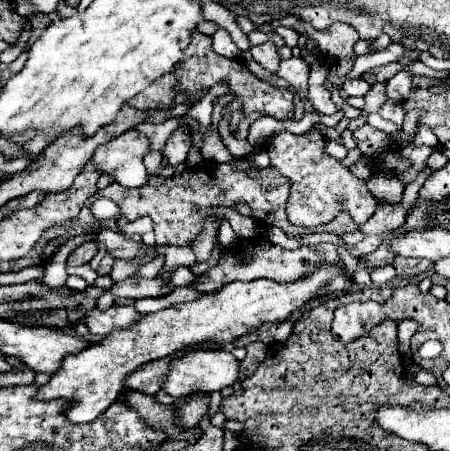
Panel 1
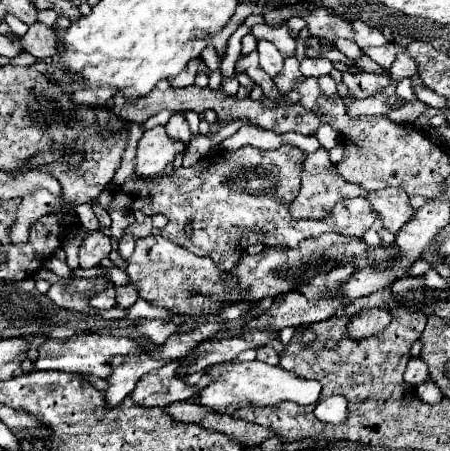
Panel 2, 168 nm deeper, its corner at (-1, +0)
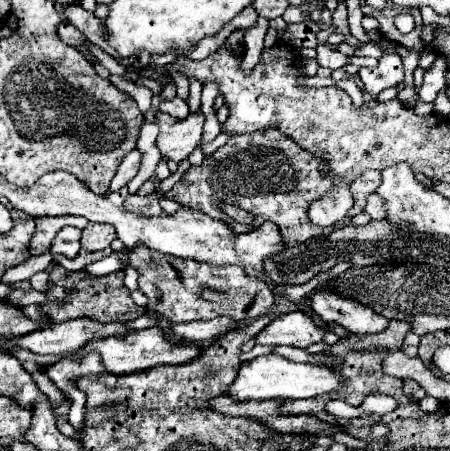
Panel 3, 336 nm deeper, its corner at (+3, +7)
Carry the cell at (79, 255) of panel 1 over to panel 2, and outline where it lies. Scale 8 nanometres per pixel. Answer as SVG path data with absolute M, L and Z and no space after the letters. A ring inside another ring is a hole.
M102 231L88 233L80 245L80 267L88 269L100 265L100 261L106 259L110 251L112 251L112 239L108 235L104 235Z

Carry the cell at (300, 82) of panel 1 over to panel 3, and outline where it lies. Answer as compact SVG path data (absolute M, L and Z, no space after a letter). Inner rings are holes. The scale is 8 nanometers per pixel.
M318 44L316 52L318 52L318 56L316 56L318 66L326 66L326 68L342 68L344 64L348 64L348 56L346 56L346 54L336 52L336 50L330 50L330 48L322 46L322 44Z

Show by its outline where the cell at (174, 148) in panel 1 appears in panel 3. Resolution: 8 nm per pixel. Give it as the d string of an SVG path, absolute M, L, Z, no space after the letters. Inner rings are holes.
M180 98L160 102L160 110L166 112L166 114L170 114L170 116L176 118L176 120L184 120L184 118L188 118L188 114L190 114L188 104L186 104L184 100L180 100Z

